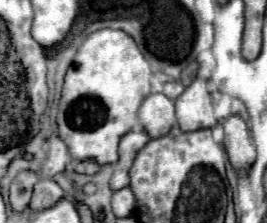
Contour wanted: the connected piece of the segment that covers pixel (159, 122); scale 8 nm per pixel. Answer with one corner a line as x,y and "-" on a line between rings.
162,93
148,95
138,111
138,125
150,139
164,137
176,125
174,101

